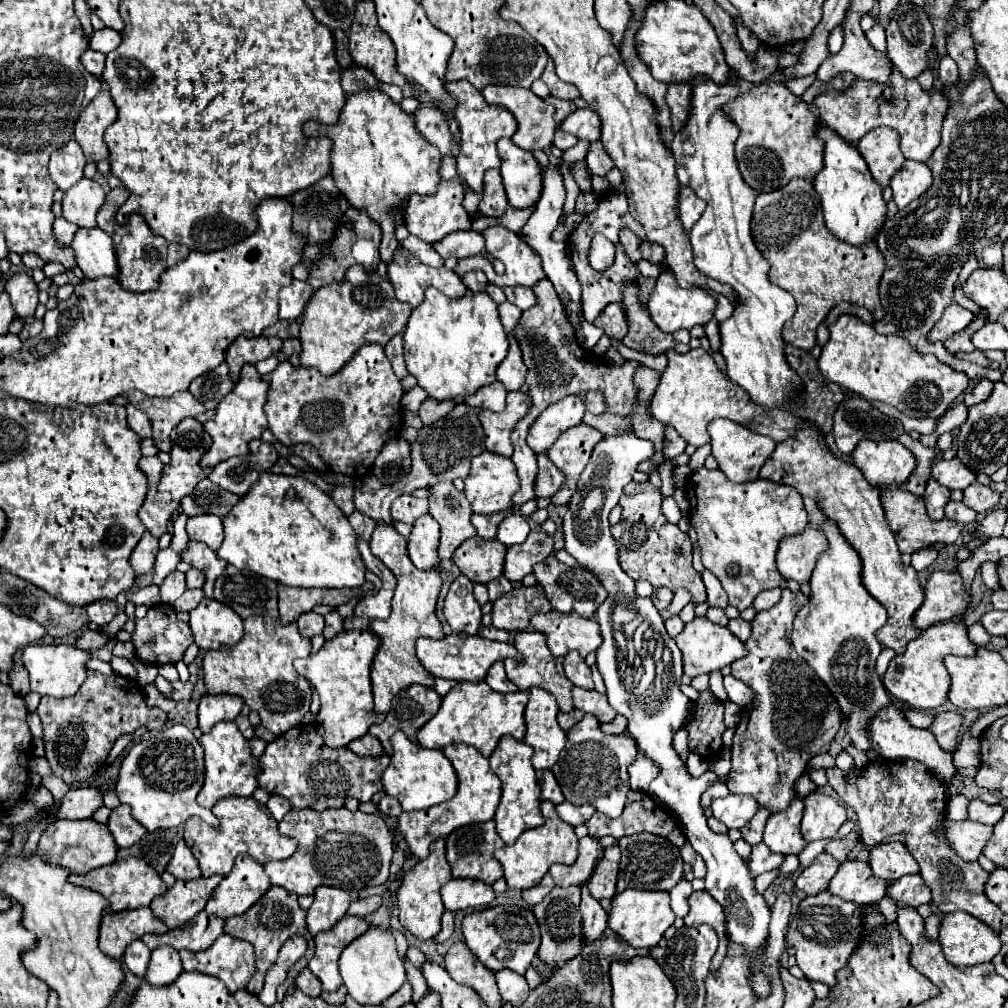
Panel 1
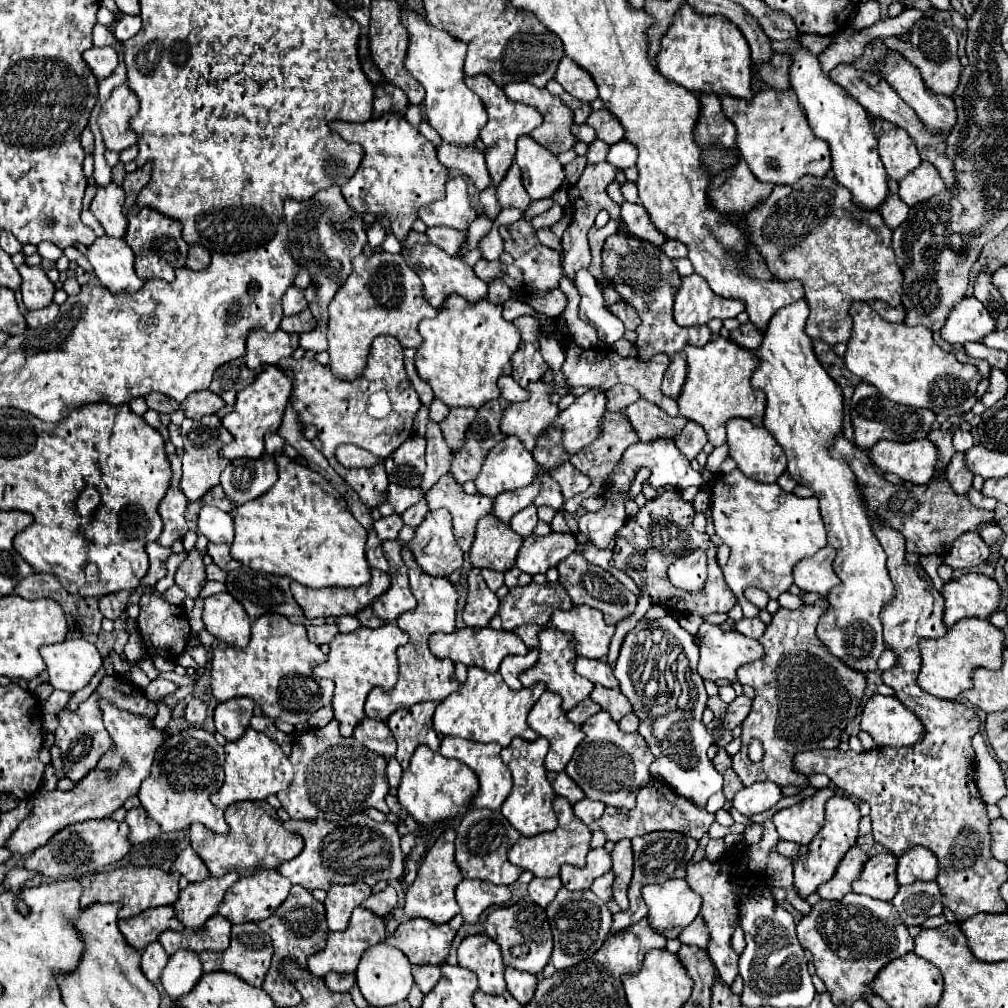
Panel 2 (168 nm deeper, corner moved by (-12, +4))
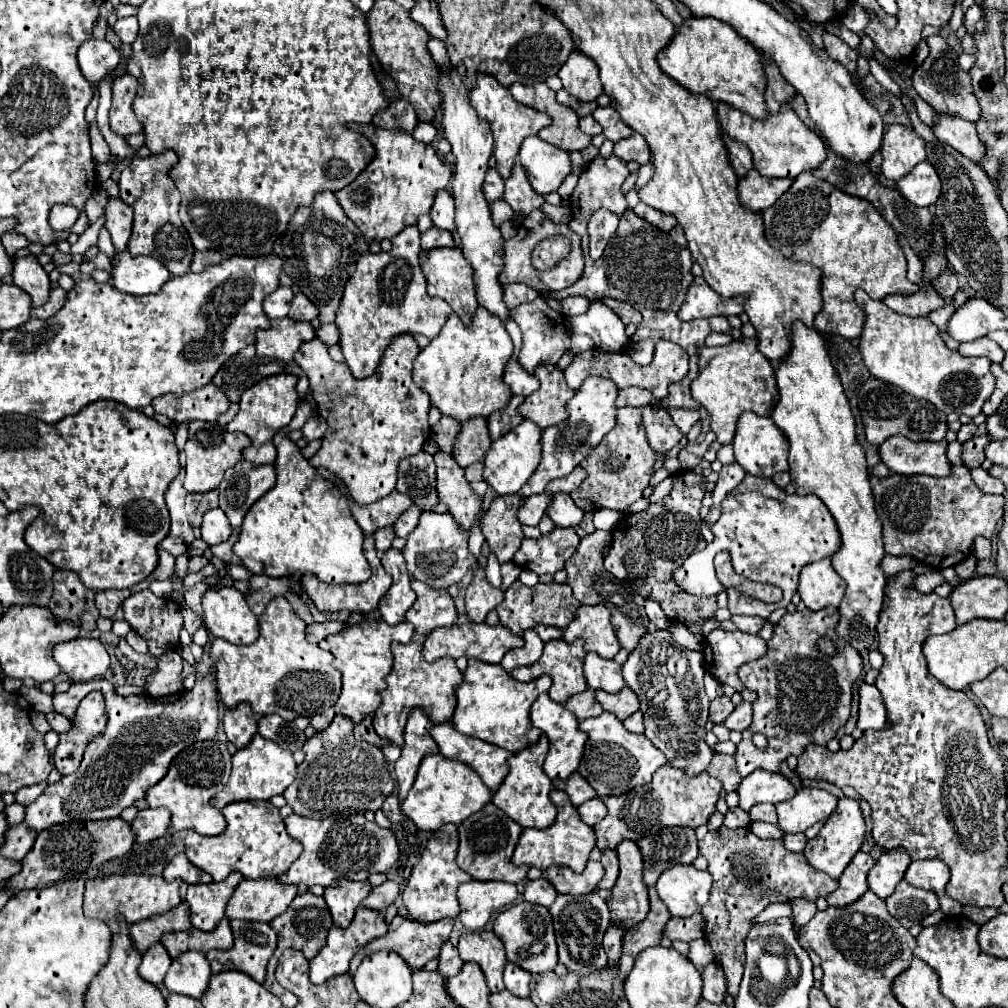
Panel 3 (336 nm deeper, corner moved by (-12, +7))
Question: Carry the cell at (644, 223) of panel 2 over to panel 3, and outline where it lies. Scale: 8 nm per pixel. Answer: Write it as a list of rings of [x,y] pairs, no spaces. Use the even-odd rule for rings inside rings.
[[[637,204],[635,208],[633,208],[633,212],[637,214],[637,216],[641,216],[643,220],[647,220],[649,224],[653,224],[655,228],[659,228],[659,230],[663,230],[663,232],[669,232],[677,222],[673,220],[673,216],[665,216],[665,214],[661,214],[661,212],[657,212],[657,210],[653,210],[653,208],[649,208],[647,204]]]

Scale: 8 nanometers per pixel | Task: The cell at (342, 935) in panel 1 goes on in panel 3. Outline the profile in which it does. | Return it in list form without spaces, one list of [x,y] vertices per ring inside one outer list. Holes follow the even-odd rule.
[[[359,906],[357,912],[355,912],[355,918],[353,922],[347,926],[347,928],[339,928],[339,926],[331,926],[329,930],[329,936],[327,936],[327,944],[319,950],[317,956],[313,956],[309,960],[309,980],[313,984],[323,984],[325,980],[337,976],[337,974],[345,974],[347,968],[349,968],[349,962],[351,958],[355,956],[355,952],[359,948],[363,948],[367,942],[371,942],[373,938],[379,938],[379,936],[385,936],[387,934],[387,924],[385,924],[385,918],[381,912],[377,910],[371,910],[371,908],[365,908],[365,906]]]

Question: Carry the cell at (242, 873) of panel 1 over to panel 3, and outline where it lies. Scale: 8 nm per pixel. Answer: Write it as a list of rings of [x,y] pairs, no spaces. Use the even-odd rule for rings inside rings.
[[[277,878],[261,880],[241,880],[229,898],[225,918],[227,920],[255,920],[267,922],[289,908],[293,896],[297,896],[297,886],[281,884]]]

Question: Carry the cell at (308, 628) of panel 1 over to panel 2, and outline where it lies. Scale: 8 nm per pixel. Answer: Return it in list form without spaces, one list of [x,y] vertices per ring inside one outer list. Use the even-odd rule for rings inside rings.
[[[319,625],[319,627],[309,627],[307,629],[307,635],[309,639],[315,643],[315,645],[323,645],[323,643],[329,643],[335,635],[339,633],[337,625]]]

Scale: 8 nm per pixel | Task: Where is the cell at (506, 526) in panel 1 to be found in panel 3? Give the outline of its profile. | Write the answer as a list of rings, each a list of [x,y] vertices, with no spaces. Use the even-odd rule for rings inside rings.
[[[547,492],[529,496],[529,498],[523,502],[523,506],[519,508],[519,512],[517,512],[519,522],[521,522],[521,524],[527,524],[527,526],[537,526],[539,520],[541,520],[541,516],[545,514],[545,508],[547,508],[549,500],[551,500],[551,496],[549,496]]]

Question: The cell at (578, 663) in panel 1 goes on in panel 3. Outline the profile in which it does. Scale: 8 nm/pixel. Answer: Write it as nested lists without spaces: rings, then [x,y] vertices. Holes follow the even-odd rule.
[[[587,652],[583,660],[583,670],[589,688],[605,690],[605,692],[619,692],[625,686],[621,676],[621,666],[613,660],[601,658],[597,652]]]

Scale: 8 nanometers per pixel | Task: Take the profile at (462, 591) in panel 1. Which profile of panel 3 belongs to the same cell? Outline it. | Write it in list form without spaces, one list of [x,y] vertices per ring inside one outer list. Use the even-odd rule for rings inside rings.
[[[479,566],[477,574],[473,576],[467,594],[465,594],[465,606],[467,606],[467,616],[471,622],[483,622],[487,612],[499,606],[503,600],[503,592],[499,588],[493,588],[483,574],[483,568]]]

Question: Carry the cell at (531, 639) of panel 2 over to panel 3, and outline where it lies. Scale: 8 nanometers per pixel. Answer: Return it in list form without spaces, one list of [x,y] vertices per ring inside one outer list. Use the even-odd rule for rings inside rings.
[[[537,624],[537,626],[535,626],[535,632],[539,634],[539,638],[541,638],[543,642],[549,642],[549,640],[553,640],[553,638],[561,638],[561,630],[559,630],[559,628],[549,628],[549,626],[545,626],[545,624]]]

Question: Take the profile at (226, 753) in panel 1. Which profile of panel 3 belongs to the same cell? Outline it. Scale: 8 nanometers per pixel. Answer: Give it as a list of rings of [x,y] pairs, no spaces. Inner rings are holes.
[[[257,734],[245,748],[237,750],[231,760],[233,760],[233,768],[229,782],[225,784],[223,791],[217,793],[217,796],[211,800],[211,804],[219,810],[239,800],[269,800],[275,794],[283,794],[285,788],[291,786],[295,780],[297,764],[293,760],[293,754],[289,750],[283,750],[279,744],[273,744],[271,740],[265,740],[263,736]]]

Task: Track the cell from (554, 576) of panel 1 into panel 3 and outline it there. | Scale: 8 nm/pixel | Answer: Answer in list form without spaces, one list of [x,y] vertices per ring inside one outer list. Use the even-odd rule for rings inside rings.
[[[595,530],[593,534],[587,534],[585,538],[581,538],[579,548],[571,556],[571,560],[565,562],[567,584],[571,586],[573,596],[581,604],[597,604],[597,602],[605,604],[611,612],[611,624],[615,628],[615,634],[617,634],[621,646],[627,650],[633,650],[637,646],[639,636],[643,636],[647,632],[649,618],[643,608],[643,596],[637,594],[633,588],[629,588],[629,584],[625,584],[625,580],[617,580],[611,572],[607,572],[603,568],[603,548],[609,544],[611,544],[611,534],[605,530]]]

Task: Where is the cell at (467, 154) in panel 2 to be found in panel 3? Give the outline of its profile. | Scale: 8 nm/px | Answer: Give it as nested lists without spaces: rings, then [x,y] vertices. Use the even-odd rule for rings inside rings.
[[[489,168],[483,180],[483,194],[487,202],[495,202],[501,198],[503,194],[503,178],[499,176],[499,172],[495,168]]]

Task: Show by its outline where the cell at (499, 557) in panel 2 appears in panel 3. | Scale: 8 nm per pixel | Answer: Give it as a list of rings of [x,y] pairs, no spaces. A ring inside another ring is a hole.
[[[497,496],[489,510],[483,512],[481,532],[489,544],[491,554],[497,556],[499,564],[513,560],[525,534],[517,520],[517,510],[521,506],[521,496]]]

